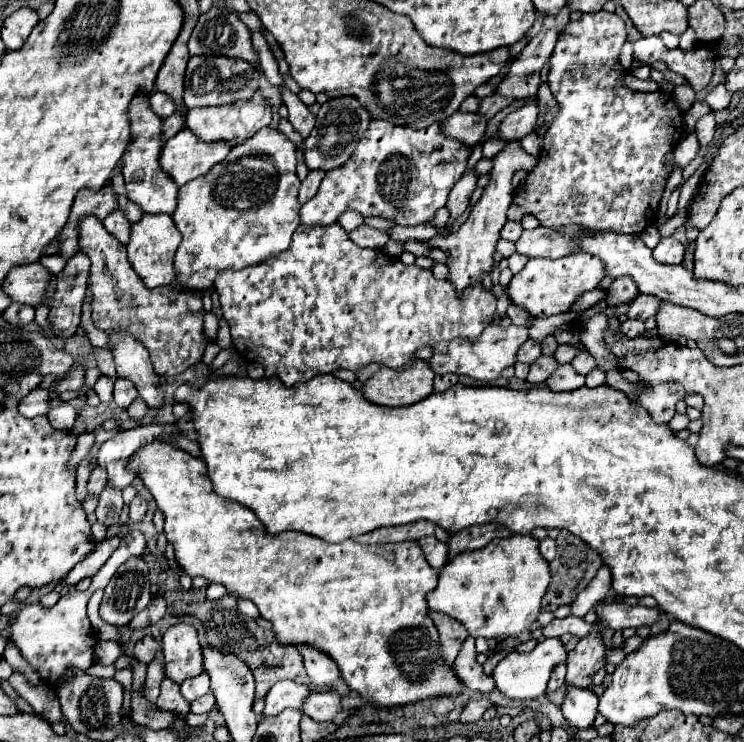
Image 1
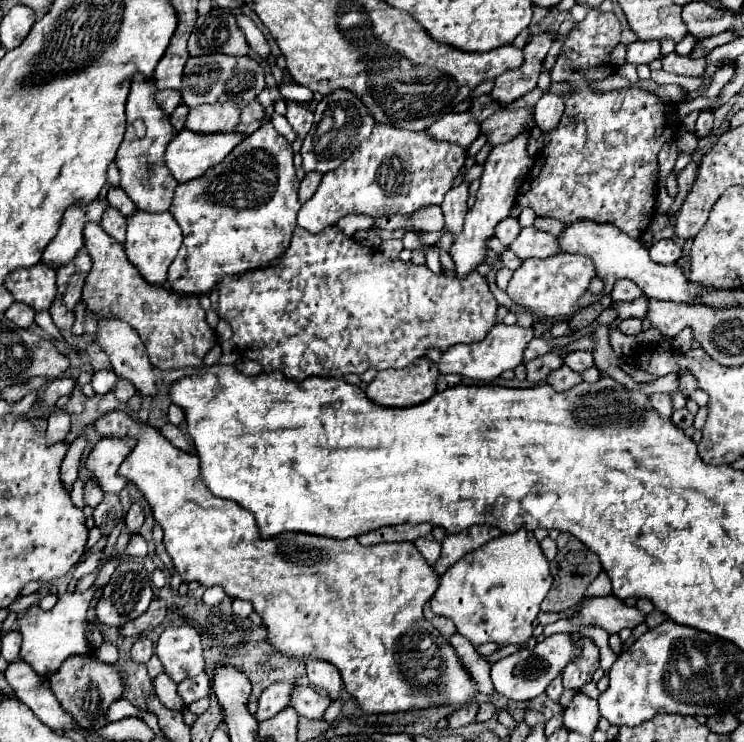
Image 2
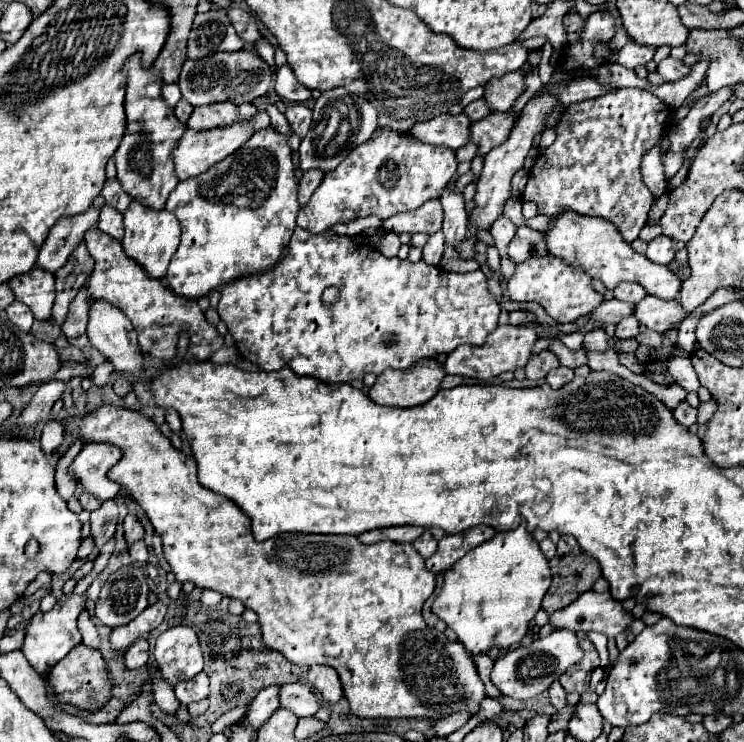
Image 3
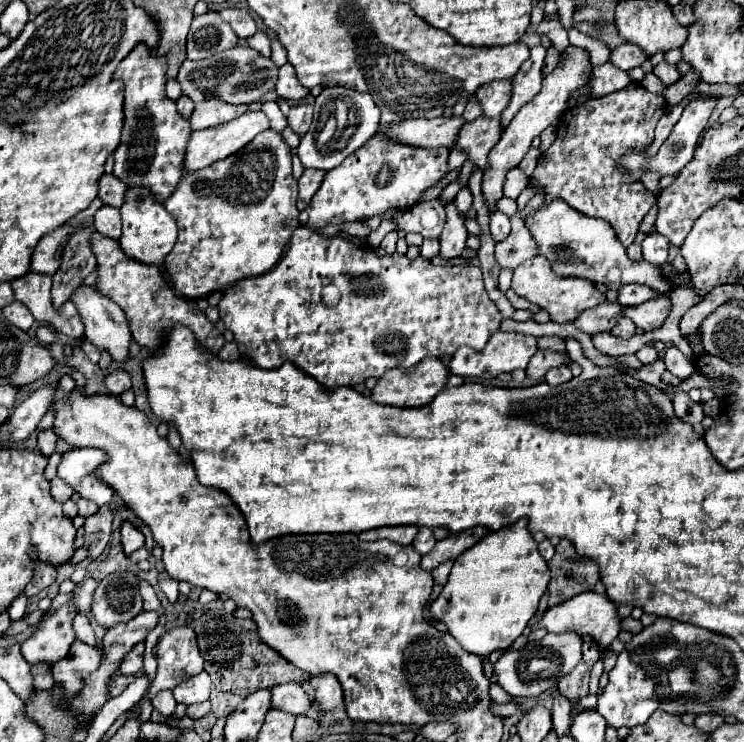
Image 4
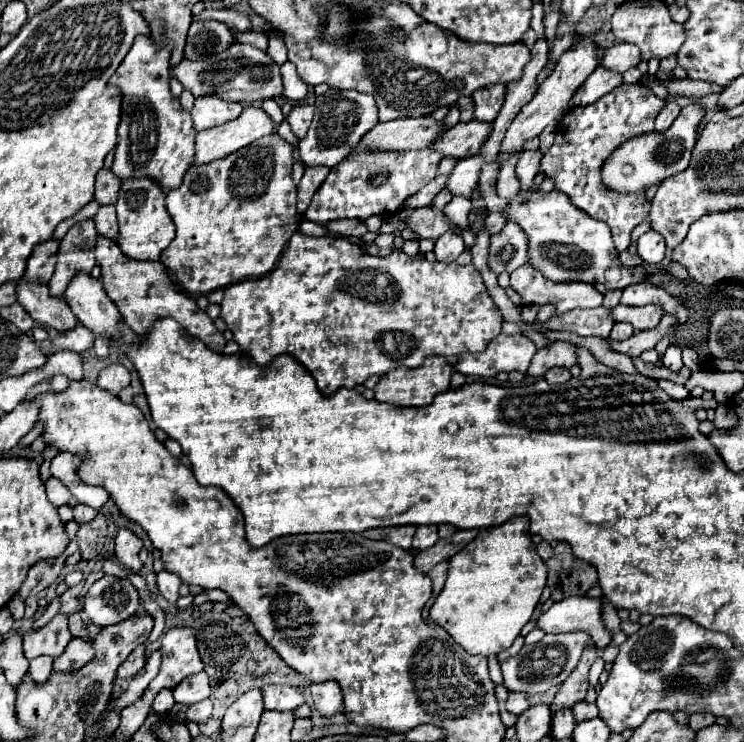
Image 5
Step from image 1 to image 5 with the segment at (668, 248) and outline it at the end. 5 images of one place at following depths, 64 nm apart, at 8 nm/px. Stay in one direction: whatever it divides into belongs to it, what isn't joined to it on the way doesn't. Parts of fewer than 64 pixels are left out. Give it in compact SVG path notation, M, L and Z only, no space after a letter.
M648 230L646 234L642 234L642 236L638 238L638 254L640 254L640 258L642 258L644 262L648 262L648 264L658 264L658 262L662 262L664 250L666 250L664 238L662 238L658 232L654 232L654 230Z

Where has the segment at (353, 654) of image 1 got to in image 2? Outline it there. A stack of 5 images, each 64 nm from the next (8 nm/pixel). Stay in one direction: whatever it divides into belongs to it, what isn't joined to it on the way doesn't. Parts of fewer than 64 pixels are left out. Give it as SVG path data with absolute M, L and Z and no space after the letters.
M112 410L106 412L104 416L100 416L94 424L94 430L98 434L102 434L104 438L118 438L118 440L134 440L134 448L132 452L126 456L126 460L122 462L122 466L118 468L118 476L126 478L130 484L134 484L140 494L144 496L144 500L148 502L152 516L156 520L156 524L160 524L160 528L164 530L164 548L168 552L168 556L174 562L174 570L180 574L182 582L192 582L196 580L200 586L212 588L212 586L220 586L228 596L232 598L240 598L240 600L248 600L254 606L254 612L260 614L266 630L268 630L268 638L270 644L300 662L306 662L308 658L318 658L318 660L326 660L330 664L334 664L340 670L344 688L348 690L348 694L358 702L358 706L362 708L364 714L398 714L398 712L410 712L410 710L426 710L426 708L442 708L442 706L452 706L452 708L460 708L466 706L470 702L476 700L478 696L478 686L472 680L472 676L468 674L468 670L462 666L460 656L456 654L456 648L452 648L452 644L422 616L422 608L424 604L432 598L432 594L438 588L438 578L436 572L430 568L430 564L422 558L422 554L416 550L416 546L412 542L400 542L400 544L374 544L374 546L362 546L358 544L356 538L346 538L346 540L336 540L336 538L322 538L322 536L312 536L312 534L300 534L300 532L284 532L278 534L274 538L266 538L262 540L258 536L258 528L256 522L252 518L252 514L248 510L244 510L242 506L238 506L232 500L224 500L218 498L214 494L210 494L210 490L202 484L200 480L200 462L196 454L188 454L182 452L178 448L174 448L158 428L150 426L148 422L142 420L134 420L132 416L128 416L124 410Z

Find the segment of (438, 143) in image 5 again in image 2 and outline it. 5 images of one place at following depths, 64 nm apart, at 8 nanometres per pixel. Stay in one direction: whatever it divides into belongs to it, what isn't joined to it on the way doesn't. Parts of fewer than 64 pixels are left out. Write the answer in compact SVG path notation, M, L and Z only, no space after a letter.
M500 108L490 118L480 122L480 134L488 136L490 146L498 146L510 142L520 132L534 128L534 108L508 110Z

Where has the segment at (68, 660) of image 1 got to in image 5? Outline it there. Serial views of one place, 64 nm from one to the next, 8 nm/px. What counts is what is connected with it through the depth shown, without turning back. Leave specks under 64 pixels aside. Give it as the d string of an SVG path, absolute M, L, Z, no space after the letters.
M58 614L54 616L46 626L38 628L38 630L30 630L24 634L26 638L26 658L36 658L36 656L50 656L56 658L64 652L66 644L70 642L72 634L68 632L68 622L66 616Z

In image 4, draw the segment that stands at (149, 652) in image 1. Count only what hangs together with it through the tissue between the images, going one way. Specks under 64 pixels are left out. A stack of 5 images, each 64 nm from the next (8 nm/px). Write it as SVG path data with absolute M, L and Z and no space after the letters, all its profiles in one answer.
M144 642L136 644L136 646L132 648L132 652L122 660L120 672L122 672L124 676L134 676L134 674L138 674L138 672L142 670L142 658L144 658Z

